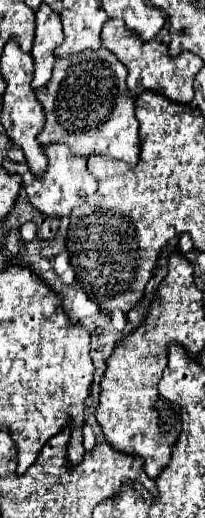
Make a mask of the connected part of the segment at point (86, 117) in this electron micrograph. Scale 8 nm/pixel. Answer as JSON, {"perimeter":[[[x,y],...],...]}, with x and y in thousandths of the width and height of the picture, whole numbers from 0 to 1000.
{"perimeter":[[[488,89],[478,97],[410,97],[341,112],[273,116],[244,158],[185,170],[176,185],[224,212],[224,239],[185,259],[185,274],[205,282],[244,274],[312,274],[410,305],[449,297],[537,297],[546,305],[634,313],[634,320],[673,313],[683,305],[673,232],[654,220],[654,185],[615,166],[615,127],[507,89]]]}

